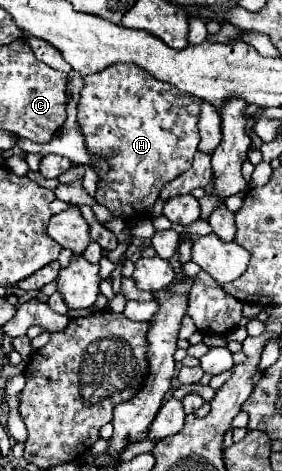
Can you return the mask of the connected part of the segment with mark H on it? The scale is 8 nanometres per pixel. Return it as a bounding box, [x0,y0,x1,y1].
[78,63,200,219]

